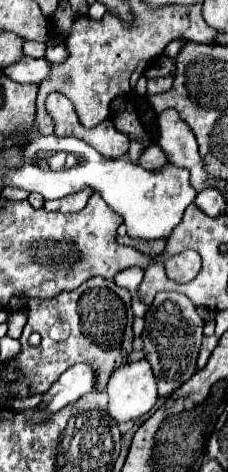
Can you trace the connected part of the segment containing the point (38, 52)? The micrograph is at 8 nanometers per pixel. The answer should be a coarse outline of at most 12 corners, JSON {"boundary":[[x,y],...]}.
{"boundary":[[25,42],[25,54],[31,58],[45,56],[45,44]]}

